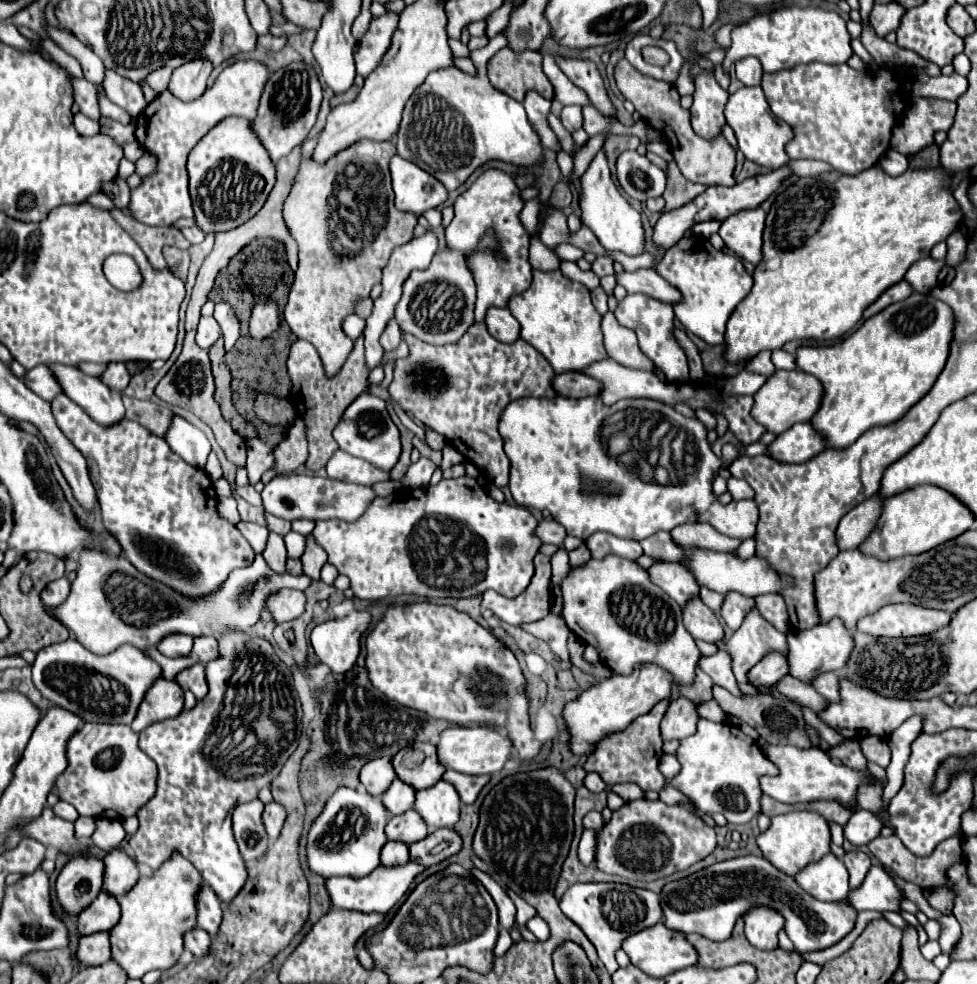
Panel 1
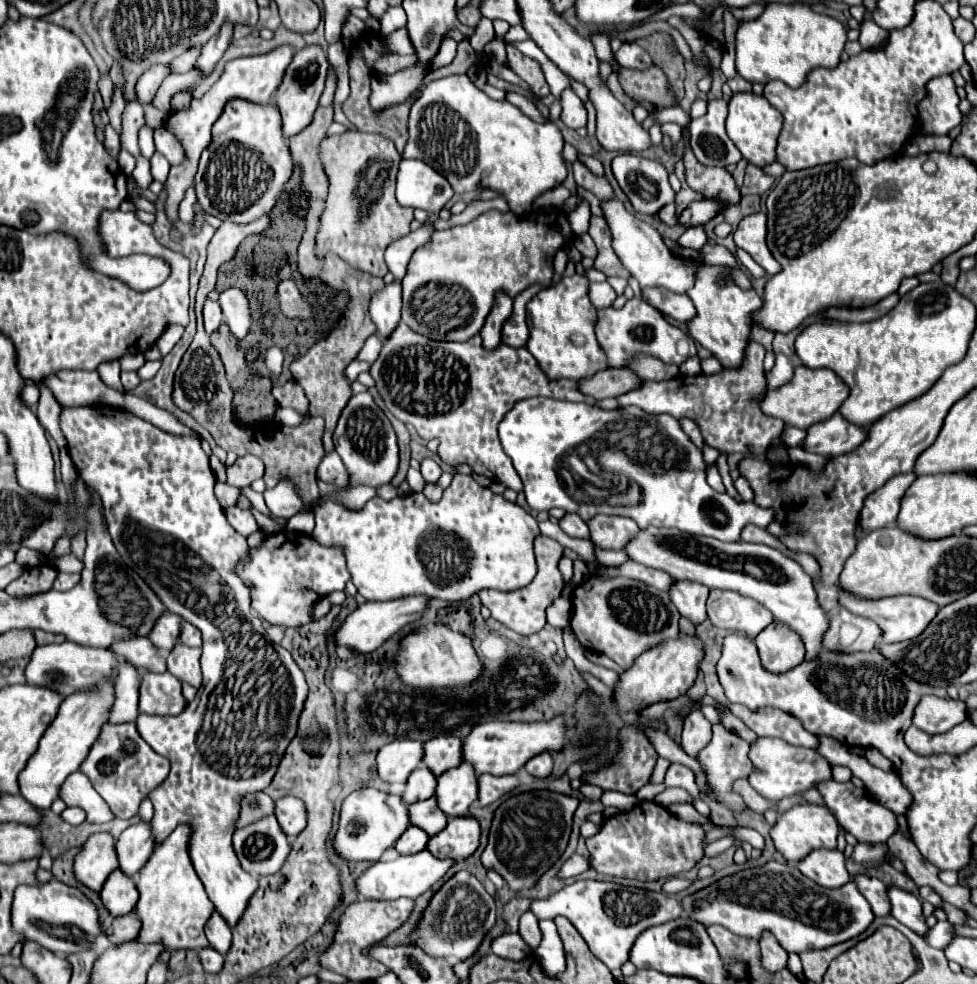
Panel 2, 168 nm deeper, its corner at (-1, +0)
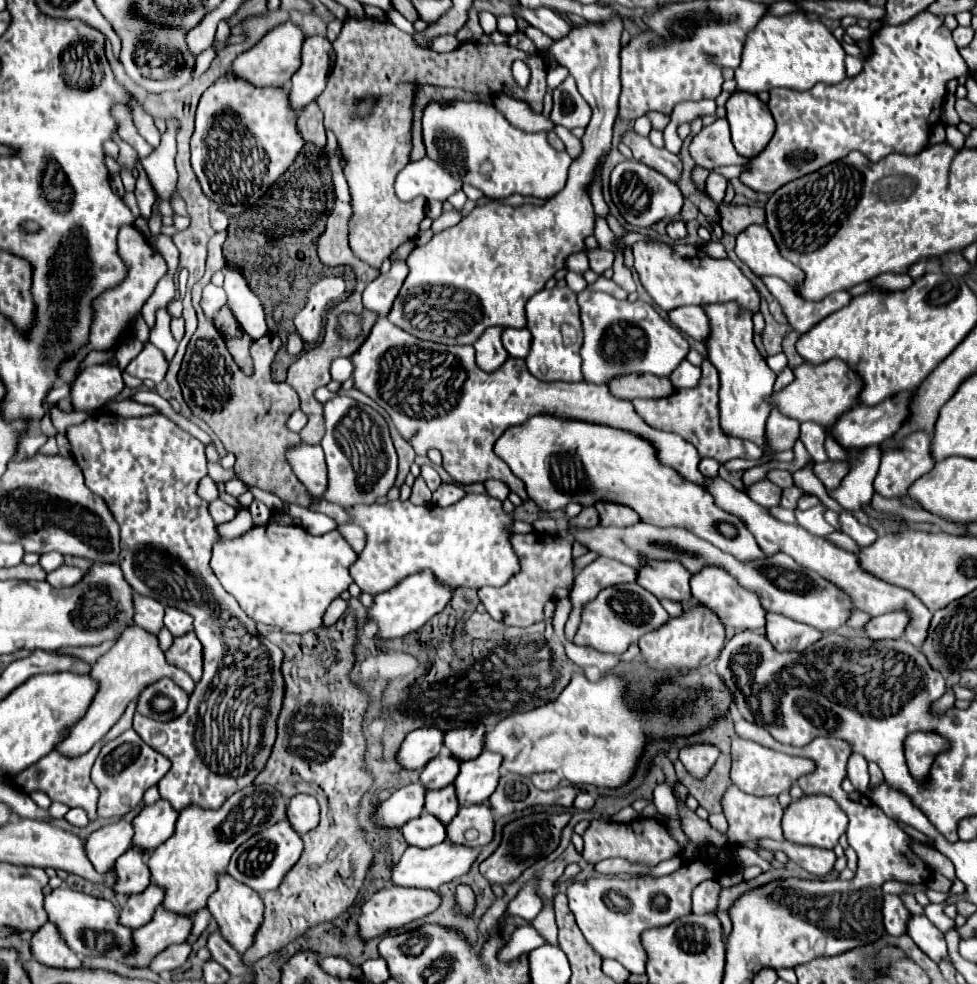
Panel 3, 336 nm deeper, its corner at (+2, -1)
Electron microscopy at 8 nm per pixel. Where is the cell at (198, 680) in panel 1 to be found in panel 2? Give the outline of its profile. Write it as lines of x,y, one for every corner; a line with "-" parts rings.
183,643
177,645
167,655
167,669
171,675
175,675
179,681
193,685
195,689
201,687
201,669
199,669
199,659
201,659
201,649
185,647

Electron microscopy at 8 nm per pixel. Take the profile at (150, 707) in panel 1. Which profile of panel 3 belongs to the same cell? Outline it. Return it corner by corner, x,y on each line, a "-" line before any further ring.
162,678
150,684
138,698
136,712
154,720
174,720
178,718
188,706
188,694
176,686
170,678

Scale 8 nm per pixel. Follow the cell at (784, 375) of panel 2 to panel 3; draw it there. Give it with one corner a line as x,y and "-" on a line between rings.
726,304
726,308
706,308
706,314
710,316
710,324
714,324
714,332
710,334
710,340
706,340
706,346
708,358
720,374
720,428
732,438
750,440
766,450
766,420
772,410
768,398
772,394
776,374
768,368
752,342
752,318
742,316
734,304

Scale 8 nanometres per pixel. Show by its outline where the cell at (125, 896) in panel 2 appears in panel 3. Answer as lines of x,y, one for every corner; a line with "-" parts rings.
134,846
116,860
114,864
118,876
118,884
114,886
116,892
132,896
134,892
142,892
142,888
148,888
150,868
146,864
146,856
148,856
146,850

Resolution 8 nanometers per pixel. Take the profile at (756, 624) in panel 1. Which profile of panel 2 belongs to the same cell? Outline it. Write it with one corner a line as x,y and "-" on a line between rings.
711,591
707,599
709,619
719,621
717,627
733,629
755,639
767,625
775,621
773,613
761,603
737,595
735,591

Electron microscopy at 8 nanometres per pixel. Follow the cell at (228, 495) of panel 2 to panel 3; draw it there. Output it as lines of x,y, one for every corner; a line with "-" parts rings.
204,476
204,478
198,482
198,496
200,496
202,500
206,500
206,502
218,498
218,488
216,488
216,484
212,482
210,476

